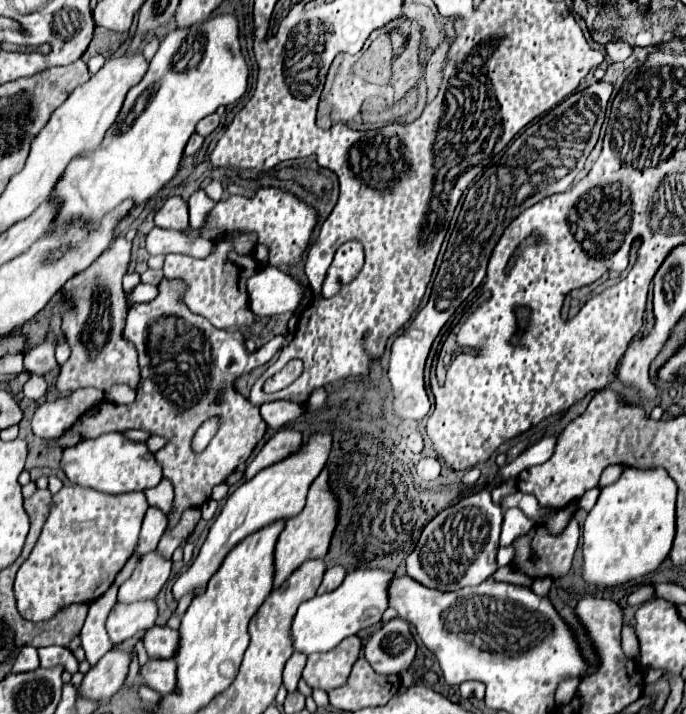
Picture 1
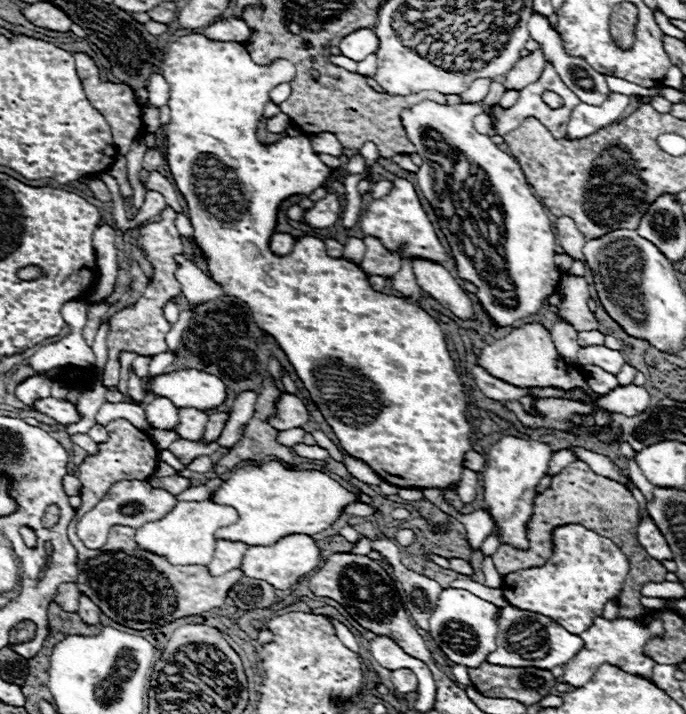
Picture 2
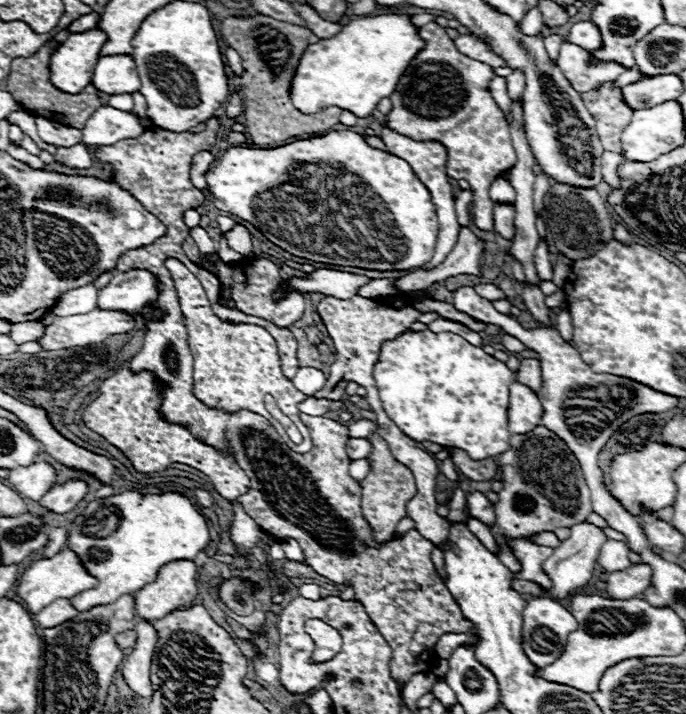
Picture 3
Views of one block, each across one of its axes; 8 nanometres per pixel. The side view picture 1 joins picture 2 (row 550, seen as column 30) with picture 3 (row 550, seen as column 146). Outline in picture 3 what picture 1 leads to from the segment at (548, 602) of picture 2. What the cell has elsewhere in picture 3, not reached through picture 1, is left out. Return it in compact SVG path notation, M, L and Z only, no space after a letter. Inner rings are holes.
M536 426L528 434L512 436L510 450L500 454L498 466L504 490L498 494L498 504L494 506L496 526L492 528L492 534L502 548L498 558L512 572L516 572L520 570L520 564L510 554L504 536L528 538L530 534L542 530L554 532L560 526L574 526L584 522L584 518L592 514L592 500L576 456L546 426Z

